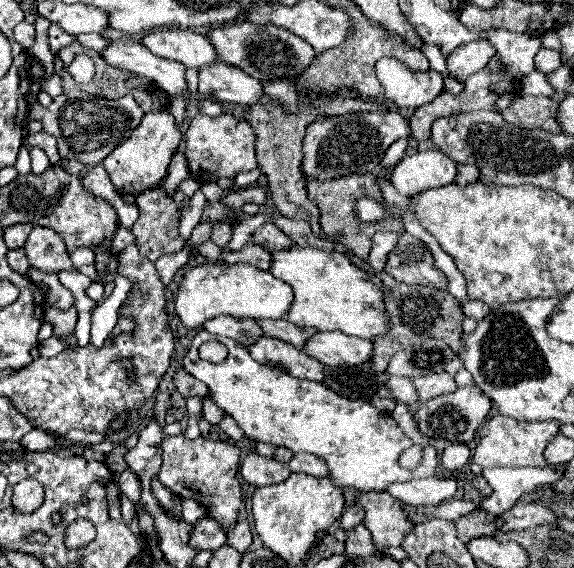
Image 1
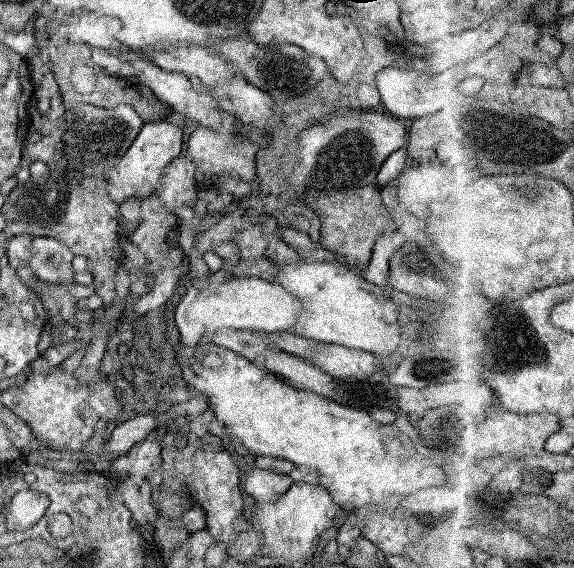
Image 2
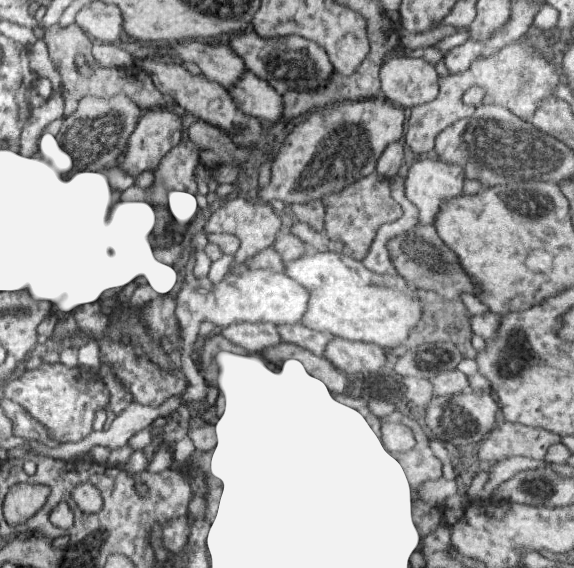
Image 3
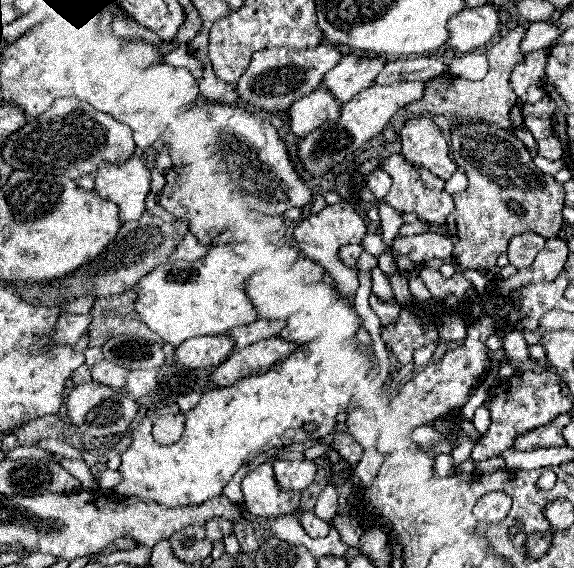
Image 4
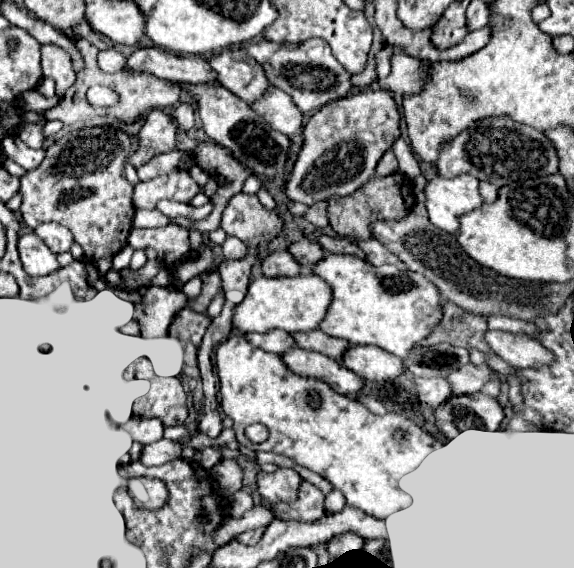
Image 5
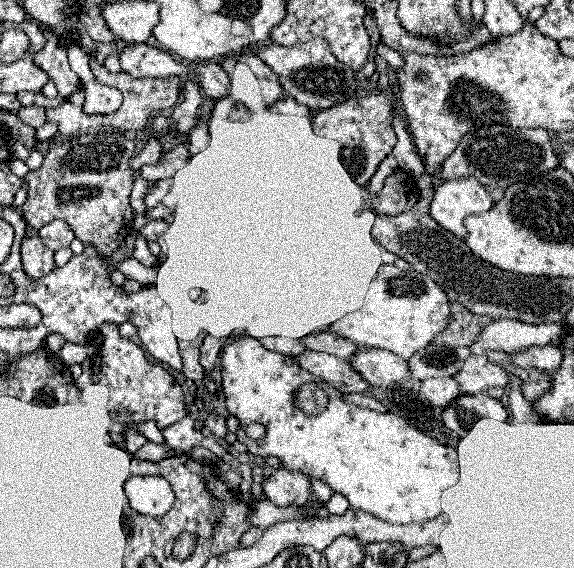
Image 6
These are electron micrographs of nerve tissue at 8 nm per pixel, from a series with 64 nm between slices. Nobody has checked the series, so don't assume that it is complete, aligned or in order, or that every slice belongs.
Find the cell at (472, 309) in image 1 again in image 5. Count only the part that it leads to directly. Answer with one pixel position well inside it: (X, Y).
(518, 351)

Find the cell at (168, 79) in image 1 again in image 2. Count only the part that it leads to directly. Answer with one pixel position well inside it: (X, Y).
(174, 88)

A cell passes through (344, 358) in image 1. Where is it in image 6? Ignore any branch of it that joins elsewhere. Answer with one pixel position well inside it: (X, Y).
(381, 368)

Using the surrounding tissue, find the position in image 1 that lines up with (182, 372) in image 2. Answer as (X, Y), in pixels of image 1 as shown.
(182, 362)

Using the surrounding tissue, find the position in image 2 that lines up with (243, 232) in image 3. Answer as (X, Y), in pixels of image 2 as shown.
(243, 242)

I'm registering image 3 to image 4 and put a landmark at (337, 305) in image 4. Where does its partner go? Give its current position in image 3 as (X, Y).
(241, 296)

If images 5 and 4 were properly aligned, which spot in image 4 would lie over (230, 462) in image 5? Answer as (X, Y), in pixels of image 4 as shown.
(337, 454)

